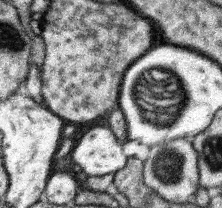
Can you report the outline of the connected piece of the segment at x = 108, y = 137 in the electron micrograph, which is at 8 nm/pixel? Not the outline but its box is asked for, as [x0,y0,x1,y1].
[73,126,128,176]

